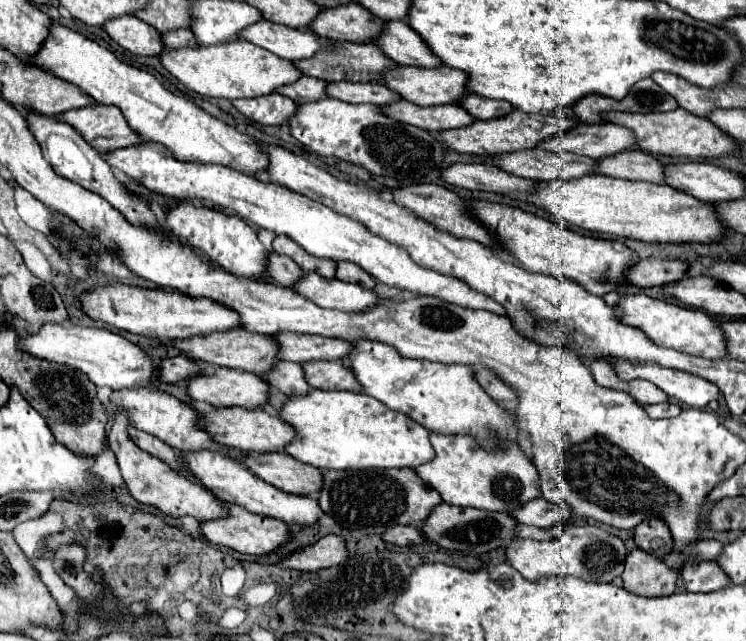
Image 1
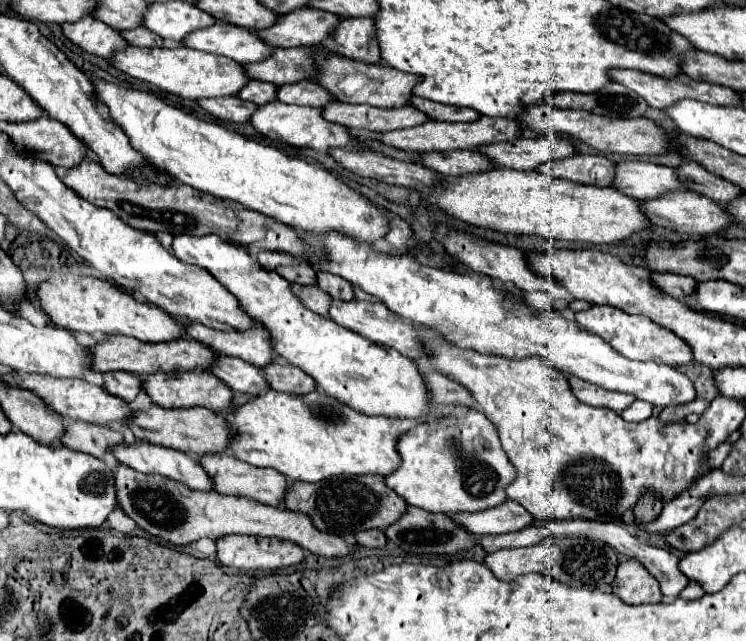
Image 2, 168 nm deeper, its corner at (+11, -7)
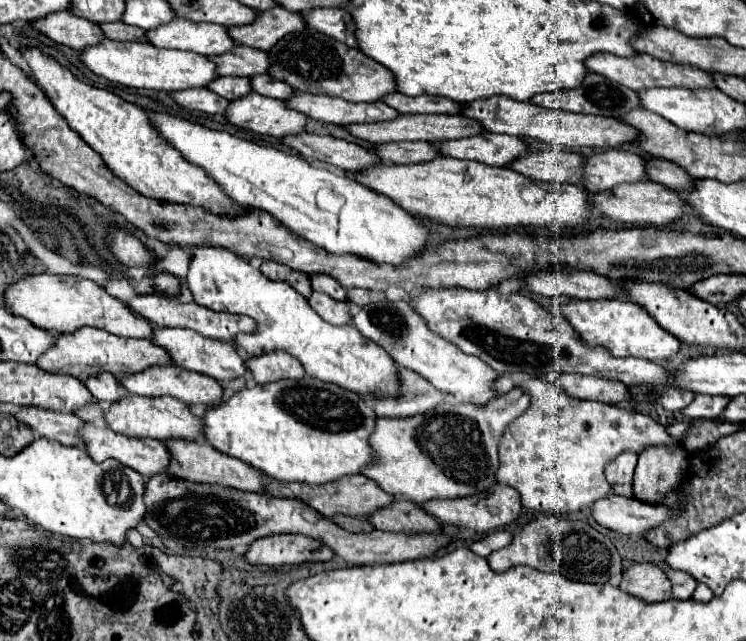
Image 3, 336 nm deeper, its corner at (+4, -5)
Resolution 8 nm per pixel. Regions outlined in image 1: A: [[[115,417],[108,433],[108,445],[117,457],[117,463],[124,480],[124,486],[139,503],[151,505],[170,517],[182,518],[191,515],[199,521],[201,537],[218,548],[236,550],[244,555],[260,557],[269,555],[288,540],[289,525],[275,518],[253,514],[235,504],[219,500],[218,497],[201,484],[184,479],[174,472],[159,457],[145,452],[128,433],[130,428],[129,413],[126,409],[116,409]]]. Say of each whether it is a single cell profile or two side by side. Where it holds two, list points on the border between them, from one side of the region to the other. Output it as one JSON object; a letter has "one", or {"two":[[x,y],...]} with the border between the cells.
{"A":{"two":[[219,500],[219,505],[225,514],[199,521]]}}

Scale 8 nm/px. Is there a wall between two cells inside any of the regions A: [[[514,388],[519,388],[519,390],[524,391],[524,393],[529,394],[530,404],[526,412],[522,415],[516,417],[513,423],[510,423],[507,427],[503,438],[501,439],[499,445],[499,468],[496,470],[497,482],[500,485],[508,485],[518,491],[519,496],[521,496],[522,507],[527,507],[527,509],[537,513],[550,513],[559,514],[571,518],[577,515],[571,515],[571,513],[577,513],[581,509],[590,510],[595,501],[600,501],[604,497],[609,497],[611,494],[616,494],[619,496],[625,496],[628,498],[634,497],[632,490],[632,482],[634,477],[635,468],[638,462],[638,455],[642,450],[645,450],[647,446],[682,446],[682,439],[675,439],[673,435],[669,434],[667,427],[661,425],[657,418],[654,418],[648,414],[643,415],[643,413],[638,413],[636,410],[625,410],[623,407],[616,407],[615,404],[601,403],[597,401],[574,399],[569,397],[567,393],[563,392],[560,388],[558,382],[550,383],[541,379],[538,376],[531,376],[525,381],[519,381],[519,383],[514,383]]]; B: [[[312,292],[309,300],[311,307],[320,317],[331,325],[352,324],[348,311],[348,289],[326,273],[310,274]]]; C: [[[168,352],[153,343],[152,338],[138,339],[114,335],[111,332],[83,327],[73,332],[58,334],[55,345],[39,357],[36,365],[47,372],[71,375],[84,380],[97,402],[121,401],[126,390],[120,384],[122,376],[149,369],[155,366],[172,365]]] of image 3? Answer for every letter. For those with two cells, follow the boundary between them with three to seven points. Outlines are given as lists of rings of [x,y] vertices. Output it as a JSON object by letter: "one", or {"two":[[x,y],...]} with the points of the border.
{"A":{"two":[[637,456],[629,450],[623,451],[605,465],[605,479],[614,493]]},"B":{"two":[[312,290],[324,292],[336,300],[346,302]]},"C":{"two":[[119,378],[115,374],[106,371],[88,376],[84,380]]}}

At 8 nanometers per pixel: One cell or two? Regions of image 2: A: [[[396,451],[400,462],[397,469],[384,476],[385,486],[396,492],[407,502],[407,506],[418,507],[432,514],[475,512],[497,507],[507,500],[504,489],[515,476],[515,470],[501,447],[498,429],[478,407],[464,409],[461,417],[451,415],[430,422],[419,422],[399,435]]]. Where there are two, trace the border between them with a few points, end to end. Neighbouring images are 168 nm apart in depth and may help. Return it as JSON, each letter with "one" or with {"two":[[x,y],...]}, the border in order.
{"A":"one"}

